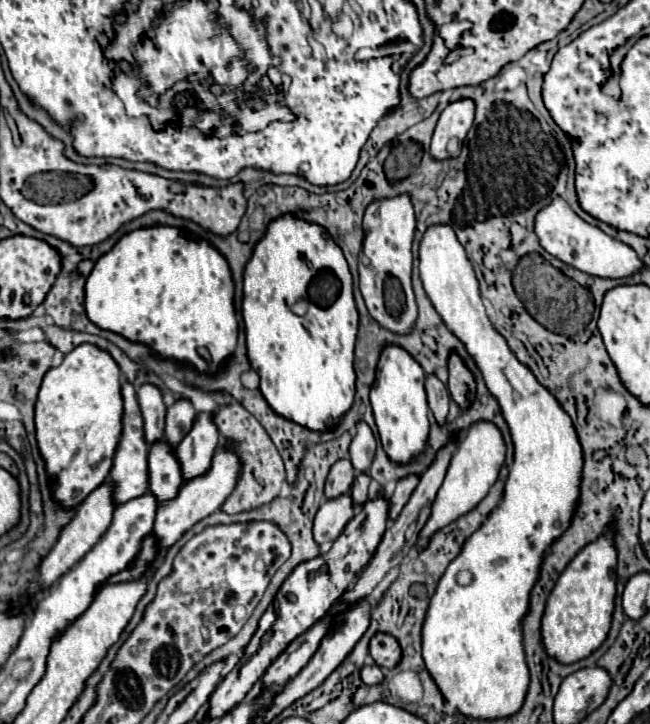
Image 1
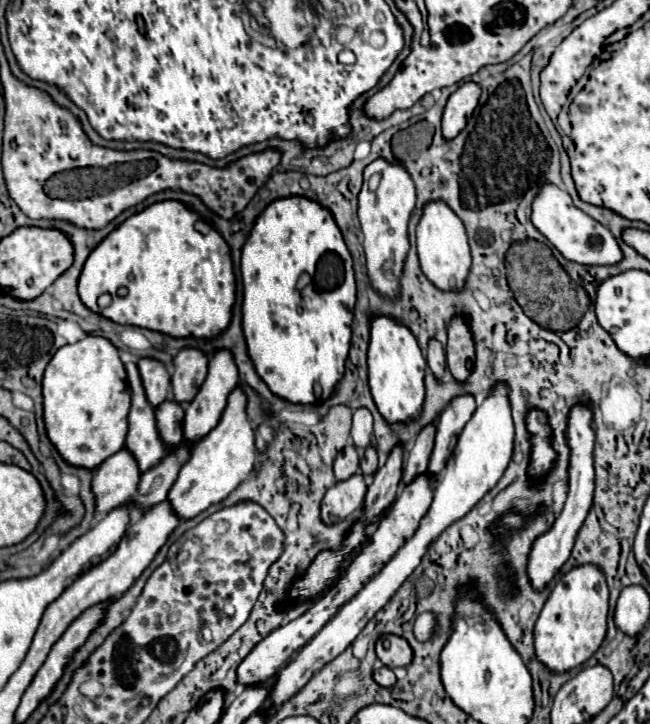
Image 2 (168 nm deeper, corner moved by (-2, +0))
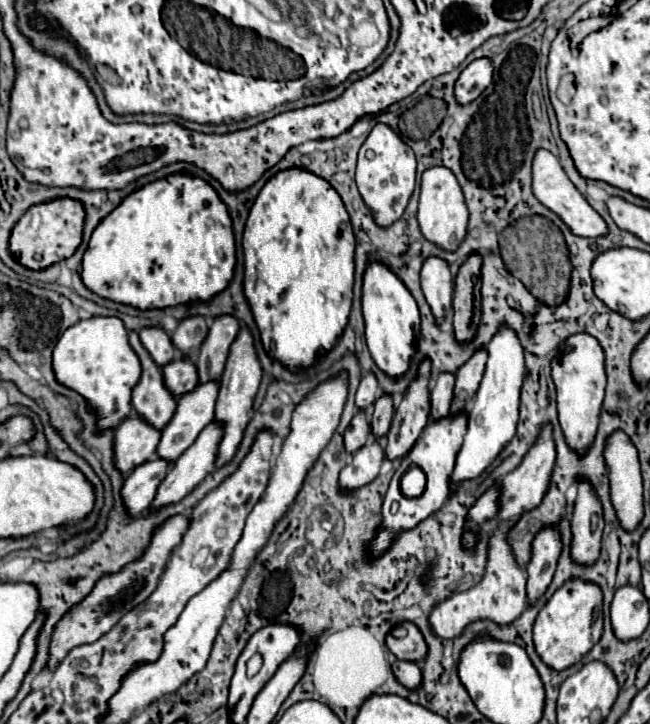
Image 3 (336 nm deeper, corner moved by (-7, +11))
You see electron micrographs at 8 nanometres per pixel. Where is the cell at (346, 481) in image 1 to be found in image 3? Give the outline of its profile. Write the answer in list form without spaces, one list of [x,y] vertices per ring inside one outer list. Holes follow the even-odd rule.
[[[357,412],[345,432],[345,450],[357,452],[357,448],[363,448],[369,442],[369,424],[365,418],[365,412]]]

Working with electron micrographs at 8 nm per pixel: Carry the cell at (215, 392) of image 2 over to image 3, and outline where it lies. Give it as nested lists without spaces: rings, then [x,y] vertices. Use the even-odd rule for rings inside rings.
[[[235,316],[215,318],[197,354],[199,384],[217,382],[221,378],[221,372],[225,370],[225,360],[229,358],[229,348],[237,338],[237,332],[241,332],[241,322]]]

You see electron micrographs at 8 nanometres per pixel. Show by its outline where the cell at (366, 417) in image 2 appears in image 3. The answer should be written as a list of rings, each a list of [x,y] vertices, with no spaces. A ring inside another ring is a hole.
[[[363,374],[361,378],[361,384],[359,384],[359,390],[357,390],[357,396],[355,396],[355,404],[359,410],[369,410],[377,396],[379,396],[379,386],[377,386],[377,380],[373,374]]]

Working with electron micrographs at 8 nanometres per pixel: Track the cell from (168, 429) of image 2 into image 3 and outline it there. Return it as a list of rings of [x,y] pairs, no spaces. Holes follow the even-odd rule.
[[[189,358],[173,360],[163,368],[163,380],[167,390],[175,398],[181,398],[185,396],[185,392],[193,392],[193,388],[197,386],[197,368]]]

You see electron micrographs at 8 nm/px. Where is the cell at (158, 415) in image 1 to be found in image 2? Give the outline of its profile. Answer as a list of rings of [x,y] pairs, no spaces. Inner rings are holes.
[[[140,357],[138,359],[138,369],[142,375],[142,383],[146,389],[148,401],[158,407],[164,399],[168,399],[168,389],[170,389],[170,375],[158,359],[152,357]]]

